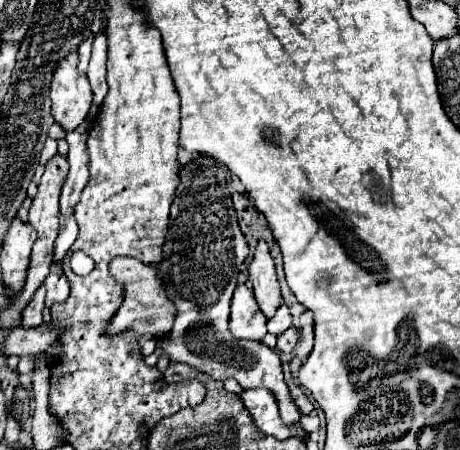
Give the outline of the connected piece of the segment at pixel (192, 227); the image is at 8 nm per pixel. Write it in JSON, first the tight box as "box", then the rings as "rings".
{"box":[156,154,300,424],"rings":[[[200,154],[178,172],[180,184],[170,208],[170,226],[162,246],[162,262],[156,272],[164,282],[176,314],[172,332],[156,340],[158,352],[166,354],[170,362],[190,364],[194,370],[212,376],[214,380],[236,378],[246,388],[266,388],[278,400],[280,418],[284,424],[296,424],[300,410],[294,404],[290,390],[282,378],[282,362],[278,354],[262,342],[234,340],[228,330],[230,298],[236,288],[236,278],[248,256],[248,244],[238,228],[232,206],[226,168],[218,166],[214,158]]]}

